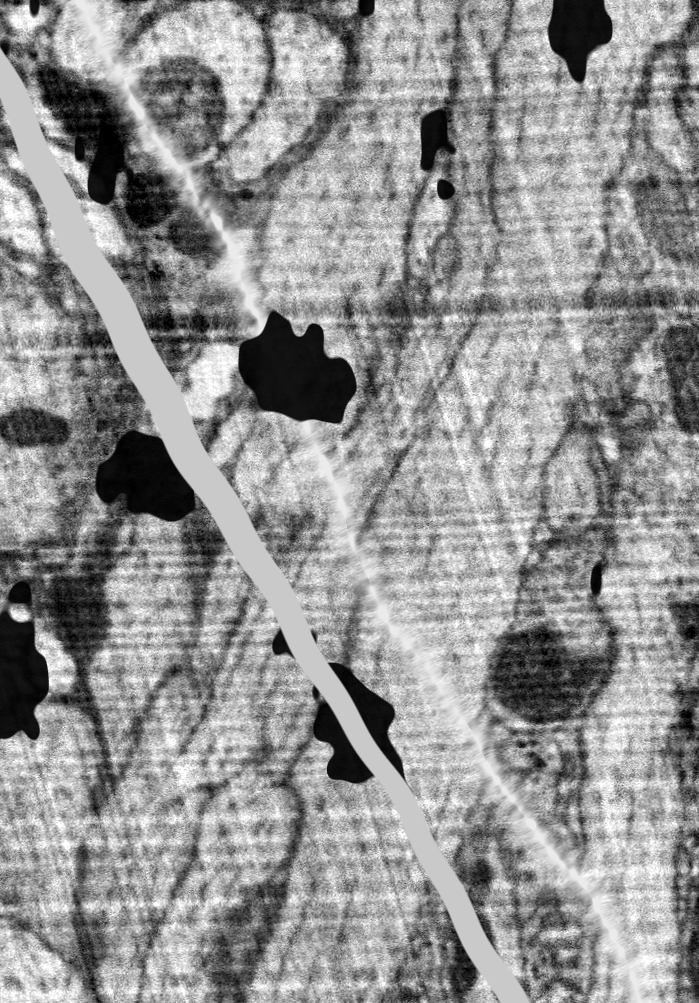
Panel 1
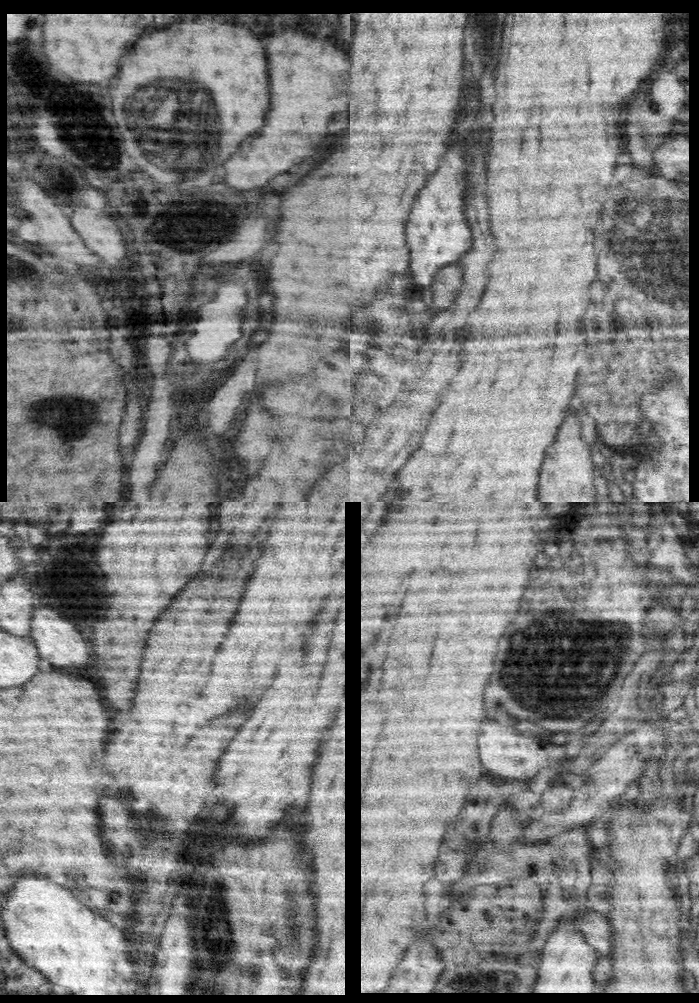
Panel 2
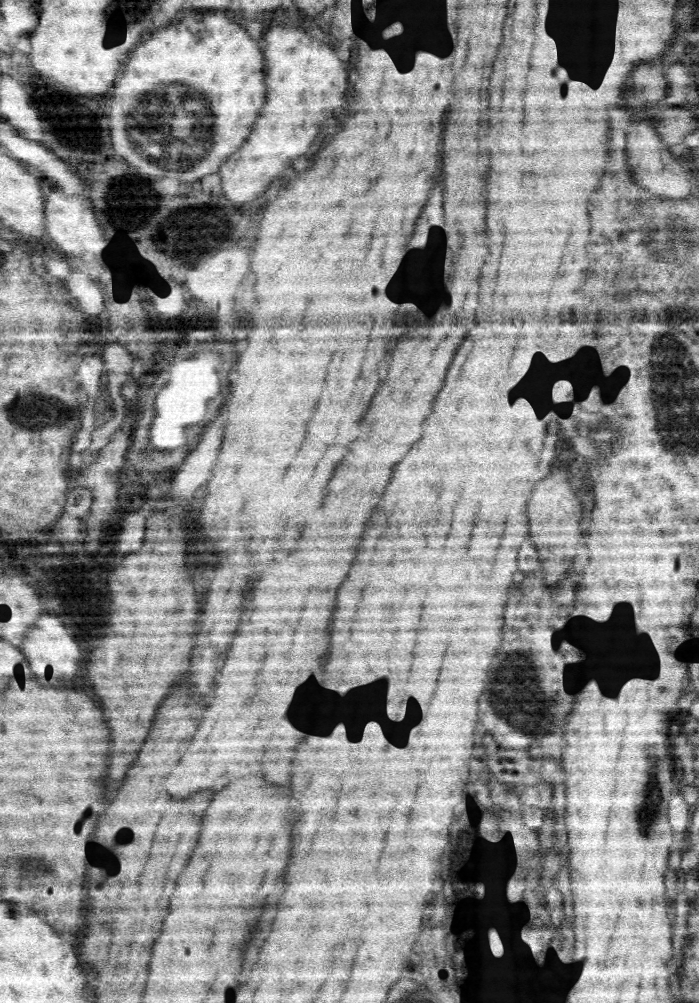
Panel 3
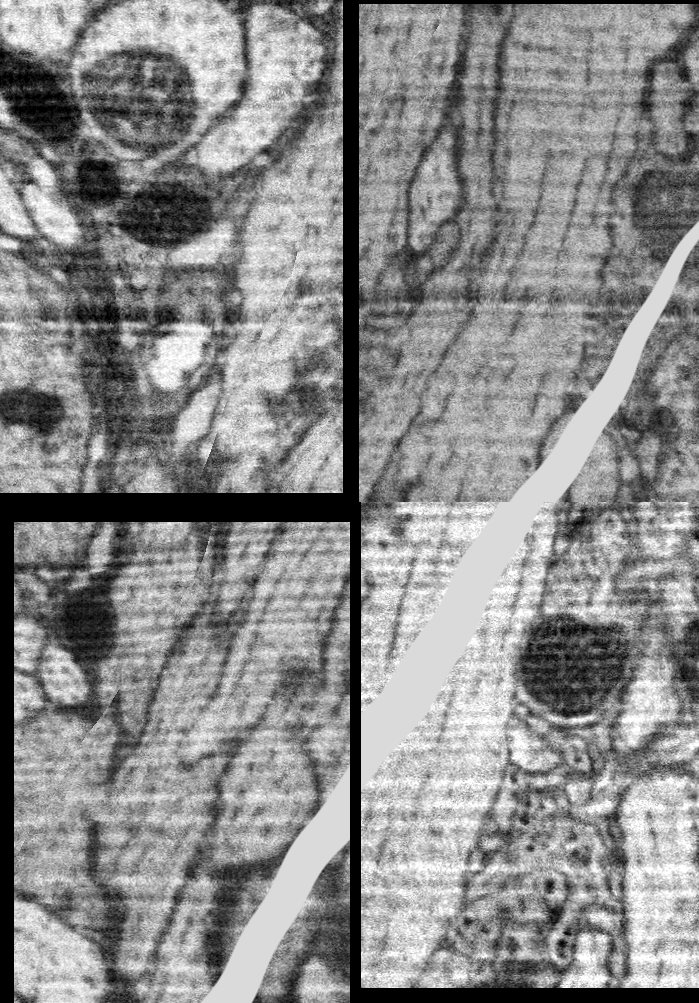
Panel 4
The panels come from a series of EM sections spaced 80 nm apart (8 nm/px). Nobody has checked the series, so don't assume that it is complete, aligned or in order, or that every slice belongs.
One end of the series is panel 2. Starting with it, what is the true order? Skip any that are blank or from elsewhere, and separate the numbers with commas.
2, 4, 1, 3

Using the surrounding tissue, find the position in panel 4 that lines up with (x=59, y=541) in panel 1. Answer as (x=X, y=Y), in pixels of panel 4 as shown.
(x=67, y=555)

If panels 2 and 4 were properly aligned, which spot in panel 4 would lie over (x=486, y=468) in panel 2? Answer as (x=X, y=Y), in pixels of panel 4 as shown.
(x=488, y=431)

